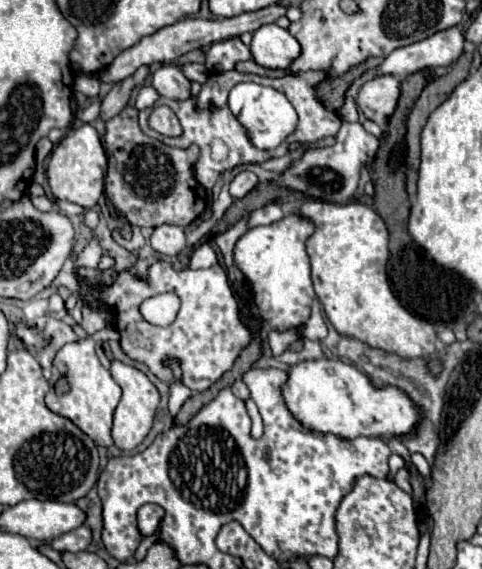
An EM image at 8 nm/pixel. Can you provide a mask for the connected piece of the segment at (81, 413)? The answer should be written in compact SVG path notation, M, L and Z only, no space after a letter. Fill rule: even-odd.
M94 338L70 342L56 354L54 366L52 366L52 378L50 378L50 392L46 394L46 406L52 412L70 418L98 446L112 446L112 436L110 436L112 414L114 414L114 408L118 406L120 396L122 396L120 386L114 382L110 372L100 364L94 352ZM62 376L68 380L70 392L58 396L54 392L54 382Z

